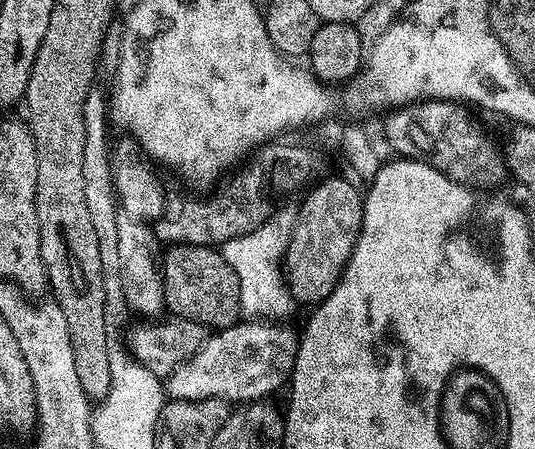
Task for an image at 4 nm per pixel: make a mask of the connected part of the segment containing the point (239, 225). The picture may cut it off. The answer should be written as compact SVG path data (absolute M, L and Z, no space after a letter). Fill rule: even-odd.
M239 173L232 179L231 185L221 186L212 197L171 197L166 202L162 215L153 224L155 234L163 243L212 247L222 247L225 242L232 241L235 237L249 235L263 225L265 214L272 208L271 201L267 198L269 191L262 185L262 181L255 179L253 174Z

